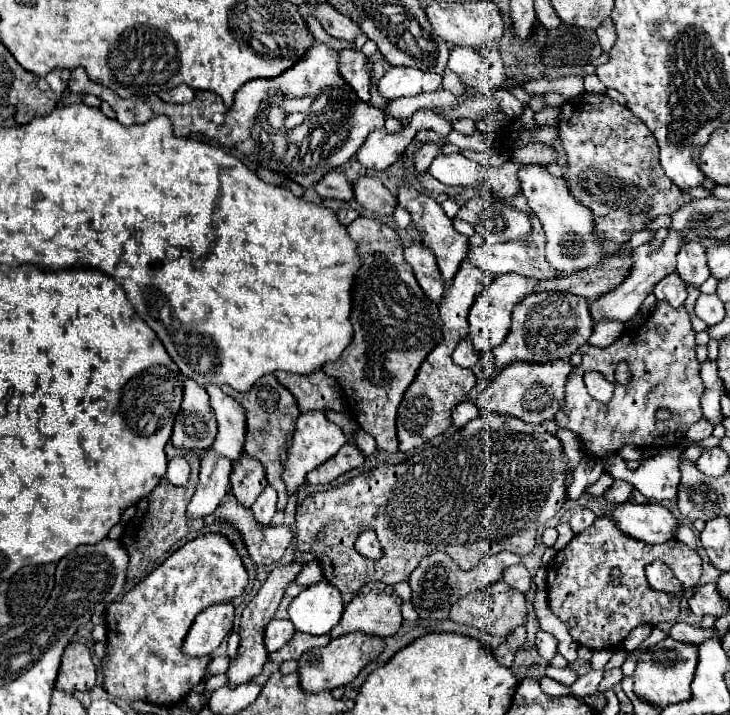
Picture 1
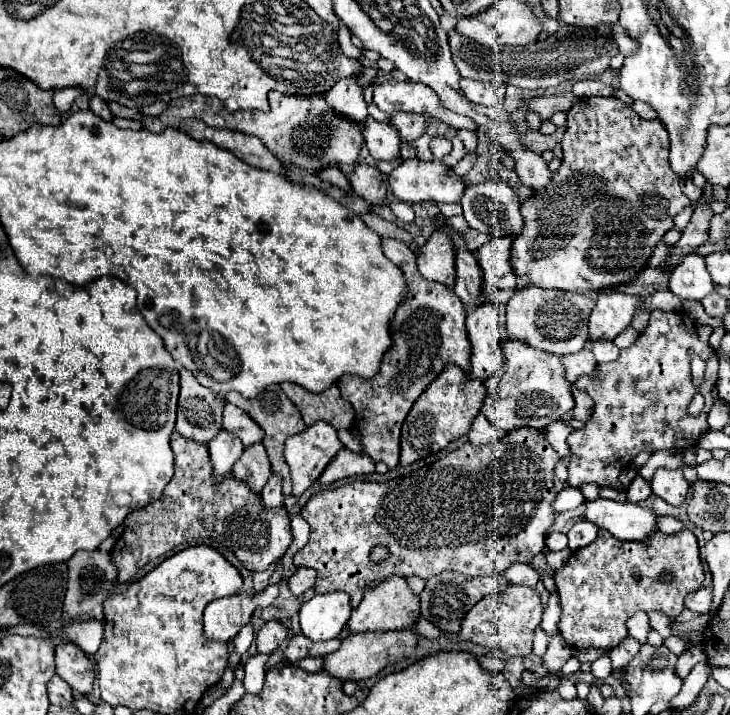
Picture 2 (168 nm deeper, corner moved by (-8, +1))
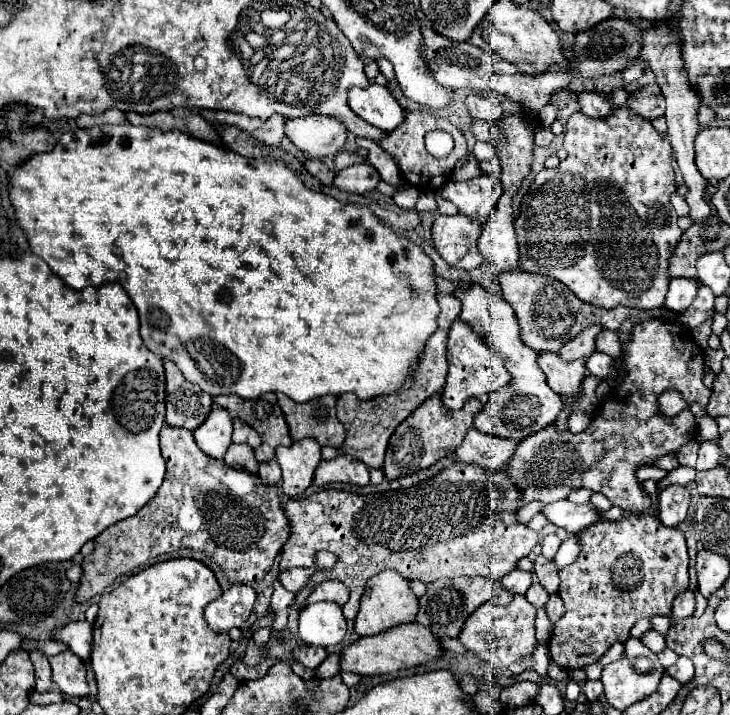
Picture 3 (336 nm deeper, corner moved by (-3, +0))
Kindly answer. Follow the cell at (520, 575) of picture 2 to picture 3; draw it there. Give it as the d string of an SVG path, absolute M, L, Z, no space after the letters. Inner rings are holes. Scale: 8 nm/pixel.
M513 569L511 573L507 573L503 579L501 579L501 585L507 587L507 591L511 593L521 593L525 595L527 589L531 587L533 583L533 577L529 571L521 571L521 569Z

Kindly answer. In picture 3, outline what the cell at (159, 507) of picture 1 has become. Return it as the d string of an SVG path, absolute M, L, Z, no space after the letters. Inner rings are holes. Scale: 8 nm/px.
M163 427L161 431L161 451L167 463L167 473L163 485L159 487L157 495L133 517L127 517L111 527L107 527L97 537L97 547L89 557L83 557L83 579L77 591L77 601L87 601L97 593L103 593L111 587L121 575L129 573L147 563L147 559L159 557L163 553L171 553L177 549L197 549L205 551L229 577L231 583L253 583L261 581L271 565L275 555L281 551L285 541L289 539L289 521L283 513L277 487L267 487L257 475L251 475L241 469L227 467L225 461L211 459L205 455L195 439L193 433L183 427Z

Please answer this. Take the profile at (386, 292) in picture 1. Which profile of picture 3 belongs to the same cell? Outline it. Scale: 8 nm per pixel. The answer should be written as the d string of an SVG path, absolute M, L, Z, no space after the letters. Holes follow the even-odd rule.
M437 295L441 313L437 317L437 331L429 337L429 341L423 347L423 353L419 357L419 363L415 369L409 371L405 383L393 391L391 395L379 395L373 397L369 401L363 401L359 397L355 397L353 393L345 393L339 395L337 399L337 417L339 421L345 425L347 429L347 437L345 443L341 447L341 453L353 455L355 459L363 461L367 467L383 467L383 457L385 457L385 449L389 443L389 437L393 435L393 431L397 429L397 425L407 419L411 415L411 411L415 407L419 407L425 399L429 399L435 393L441 393L445 379L447 379L447 371L449 371L449 363L447 363L447 335L449 329L453 325L453 321L459 317L461 311L461 303L457 297L453 295Z

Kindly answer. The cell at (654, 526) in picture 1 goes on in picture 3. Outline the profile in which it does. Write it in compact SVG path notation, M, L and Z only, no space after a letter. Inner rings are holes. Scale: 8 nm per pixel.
M559 499L551 505L545 505L541 511L547 515L547 519L551 523L555 523L557 527L565 527L573 535L589 529L591 525L595 525L603 519L601 511L595 509L591 503L575 505L569 499Z

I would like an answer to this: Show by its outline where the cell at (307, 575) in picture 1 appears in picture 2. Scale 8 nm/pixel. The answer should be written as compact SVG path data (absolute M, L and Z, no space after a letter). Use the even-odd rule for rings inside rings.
M298 568L294 572L294 576L288 580L288 588L294 596L304 594L308 588L312 588L316 582L316 570L308 570L308 568Z

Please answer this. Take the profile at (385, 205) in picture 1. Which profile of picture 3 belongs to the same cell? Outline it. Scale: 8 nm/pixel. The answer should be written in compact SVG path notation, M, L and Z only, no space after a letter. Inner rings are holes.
M359 163L359 165L351 165L343 171L339 171L333 185L341 191L363 195L363 193L373 191L379 181L381 181L381 177L373 165Z

